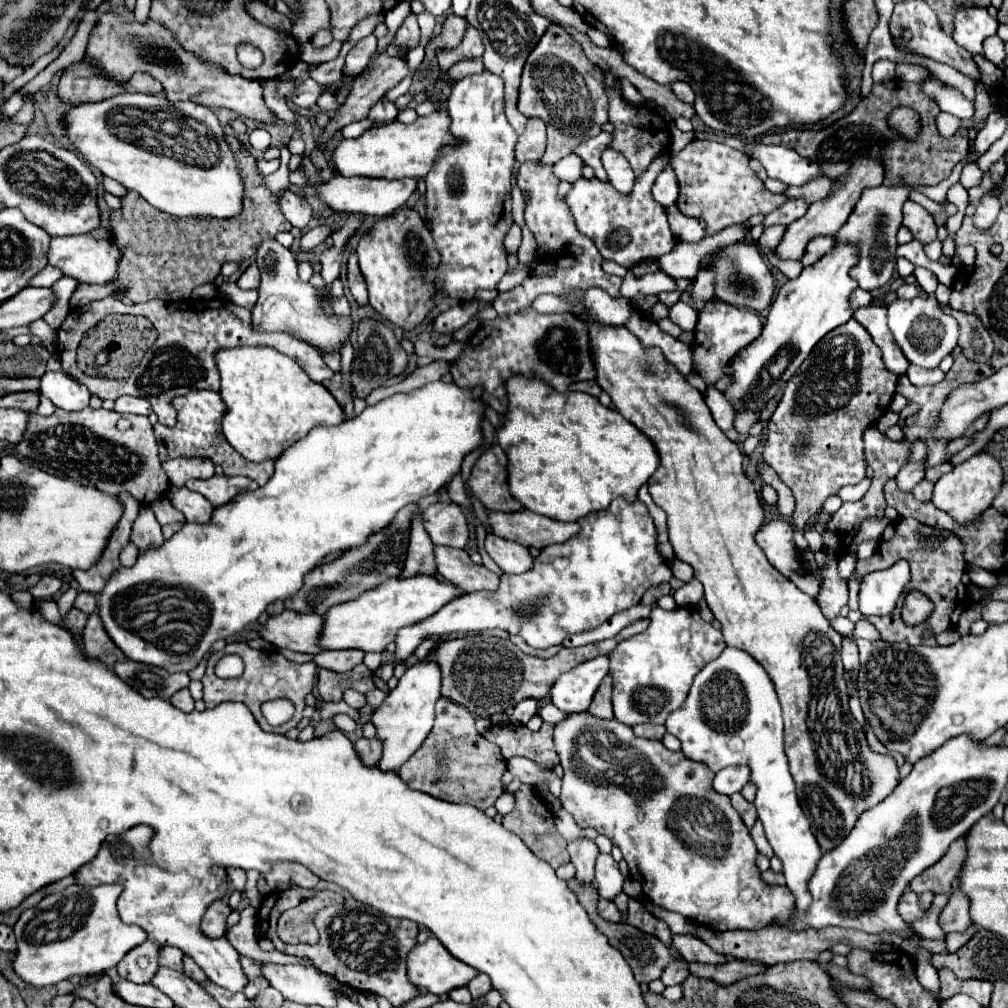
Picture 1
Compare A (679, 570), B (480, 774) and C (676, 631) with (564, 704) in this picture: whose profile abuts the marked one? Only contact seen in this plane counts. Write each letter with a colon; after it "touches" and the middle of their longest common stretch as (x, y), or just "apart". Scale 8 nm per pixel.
A: apart
B: apart
C: touches (609, 663)

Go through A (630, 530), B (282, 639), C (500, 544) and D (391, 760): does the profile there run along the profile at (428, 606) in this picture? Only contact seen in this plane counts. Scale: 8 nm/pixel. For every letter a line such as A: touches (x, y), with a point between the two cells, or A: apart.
A: touches (427, 617)
B: touches (319, 633)
C: apart
D: apart

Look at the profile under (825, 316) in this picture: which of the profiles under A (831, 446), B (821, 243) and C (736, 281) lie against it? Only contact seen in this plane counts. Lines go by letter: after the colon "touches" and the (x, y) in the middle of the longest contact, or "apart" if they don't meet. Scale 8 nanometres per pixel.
A: touches (815, 345)
B: touches (822, 256)
C: touches (773, 298)

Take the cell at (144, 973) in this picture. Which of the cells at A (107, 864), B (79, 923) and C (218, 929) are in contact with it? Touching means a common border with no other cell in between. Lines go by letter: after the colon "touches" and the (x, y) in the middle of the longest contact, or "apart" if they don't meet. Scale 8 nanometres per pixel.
A: touches (156, 941)
B: touches (130, 950)
C: apart

